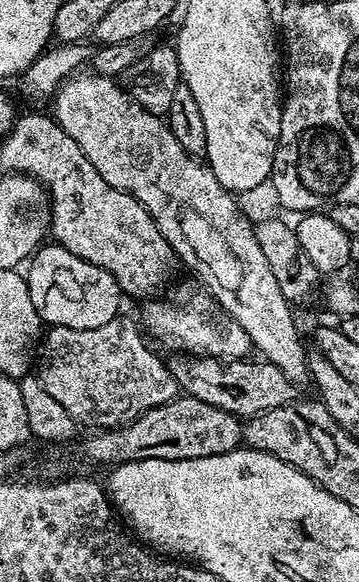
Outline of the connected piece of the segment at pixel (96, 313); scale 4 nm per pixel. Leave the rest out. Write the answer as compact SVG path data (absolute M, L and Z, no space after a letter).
M43 244L38 252L29 258L29 265L30 270L25 270L24 273L28 291L31 293L33 306L39 312L39 319L47 326L59 325L73 329L91 329L92 327L104 327L104 323L119 316L121 309L118 308L121 307L122 301L124 302L124 294L116 283L116 279L112 279L112 275L108 275L108 271L72 255L72 251L68 251L63 245Z

